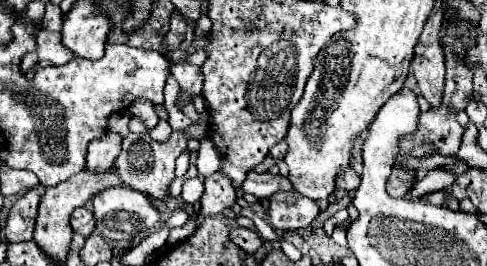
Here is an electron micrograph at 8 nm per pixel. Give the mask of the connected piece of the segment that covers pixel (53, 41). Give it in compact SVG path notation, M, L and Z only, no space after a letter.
M43 28L37 32L37 50L23 58L21 68L23 68L23 72L27 72L27 70L31 70L31 66L37 60L49 60L49 58L55 66L63 66L65 62L69 62L73 58L73 54L69 54L69 50L65 50L59 32L51 32L51 30Z

